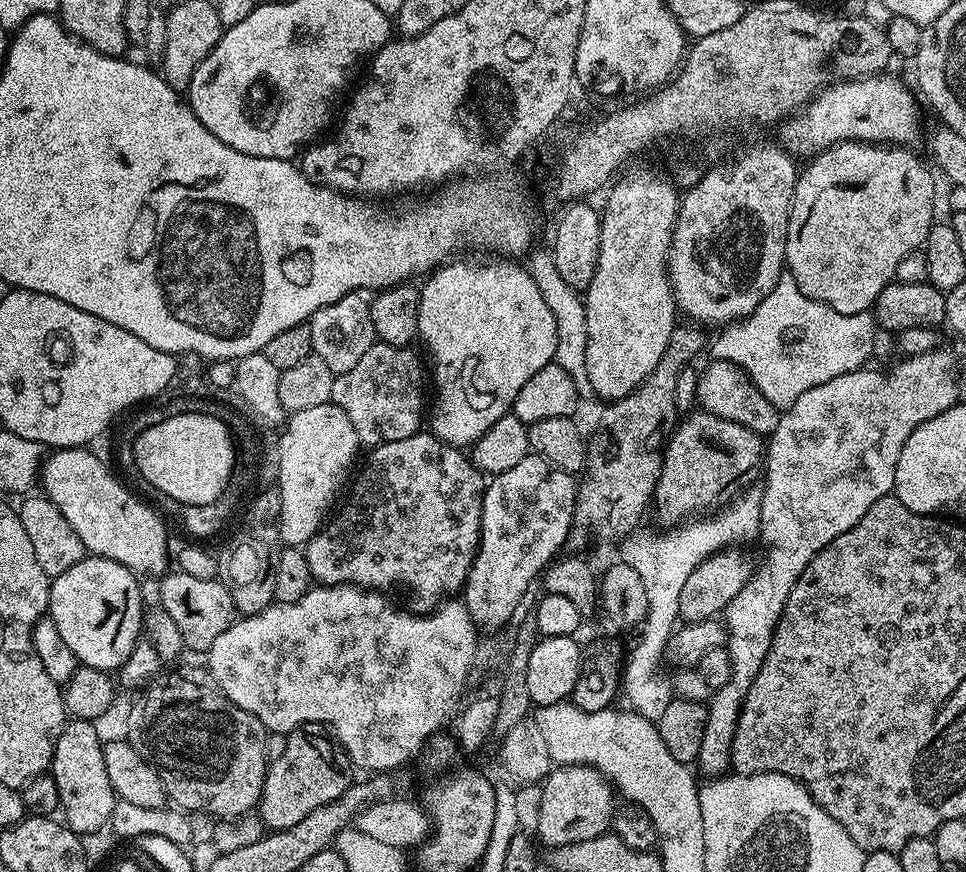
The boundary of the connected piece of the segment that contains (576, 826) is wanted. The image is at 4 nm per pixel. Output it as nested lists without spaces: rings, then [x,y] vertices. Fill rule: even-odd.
[[[562,764],[553,767],[552,771],[544,777],[540,788],[538,826],[534,829],[535,835],[540,835],[539,843],[544,843],[545,849],[551,850],[605,835],[609,831],[614,815],[612,796],[614,797],[614,789],[610,781],[597,768],[592,768],[589,764]]]

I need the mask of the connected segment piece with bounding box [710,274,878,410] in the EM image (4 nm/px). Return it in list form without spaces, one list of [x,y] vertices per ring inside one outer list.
[[[784,274],[749,316],[727,325],[721,332],[724,333],[717,340],[715,337],[711,341],[711,355],[738,365],[768,401],[783,410],[806,390],[814,390],[814,386],[822,386],[822,382],[830,382],[838,374],[865,367],[876,348],[878,325],[871,311],[838,314],[838,310],[806,298],[794,278]]]

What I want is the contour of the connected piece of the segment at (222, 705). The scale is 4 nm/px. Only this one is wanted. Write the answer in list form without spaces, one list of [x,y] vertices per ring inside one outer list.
[[[207,667],[167,672],[155,677],[139,693],[140,700],[133,702],[128,712],[128,744],[154,766],[169,801],[185,813],[209,812],[215,818],[240,818],[251,813],[248,811],[259,805],[270,763],[270,736],[264,724],[254,714],[242,710],[242,706],[230,702]]]

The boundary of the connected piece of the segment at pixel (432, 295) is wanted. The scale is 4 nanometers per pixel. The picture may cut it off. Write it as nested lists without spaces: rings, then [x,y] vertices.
[[[495,259],[490,261],[489,264],[467,264],[464,260],[458,261],[457,264],[452,264],[453,262],[445,263],[431,273],[423,281],[420,288],[418,336],[421,341],[424,339],[424,344],[428,347],[429,354],[432,355],[432,364],[436,367],[437,400],[436,405],[433,408],[431,405],[430,408],[430,424],[432,420],[430,431],[444,444],[453,446],[471,446],[475,444],[477,440],[482,438],[482,434],[486,434],[486,430],[490,430],[490,426],[494,426],[494,422],[498,422],[498,418],[511,413],[514,398],[518,398],[518,390],[522,390],[522,386],[526,386],[526,382],[530,382],[530,378],[534,378],[534,374],[538,374],[538,370],[542,370],[542,366],[553,363],[556,359],[557,334],[554,314],[550,310],[550,306],[546,306],[546,298],[542,298],[542,290],[538,290],[538,286],[534,286],[532,273],[528,271],[523,263],[517,262],[515,259]]]

